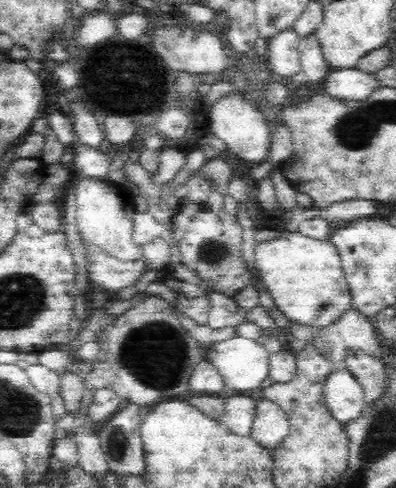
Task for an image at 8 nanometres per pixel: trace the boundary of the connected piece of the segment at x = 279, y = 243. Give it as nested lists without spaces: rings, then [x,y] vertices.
[[[288,231],[272,239],[256,240],[252,260],[253,278],[256,282],[260,280],[274,308],[291,324],[324,328],[335,325],[347,310],[354,308],[340,257],[328,241],[316,242]]]

